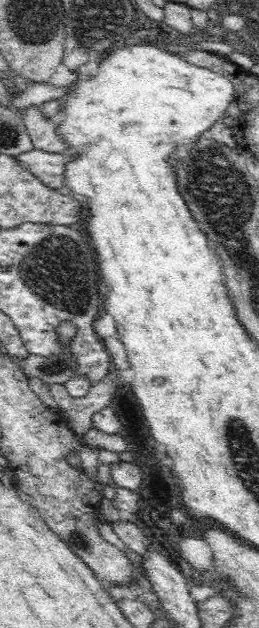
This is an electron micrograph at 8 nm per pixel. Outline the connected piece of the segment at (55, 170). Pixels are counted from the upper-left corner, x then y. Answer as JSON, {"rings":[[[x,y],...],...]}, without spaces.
{"rings":[[[39,149],[18,154],[16,161],[32,175],[36,176],[46,187],[58,189],[64,185],[66,164],[75,158],[73,154],[58,155],[46,153]]]}

